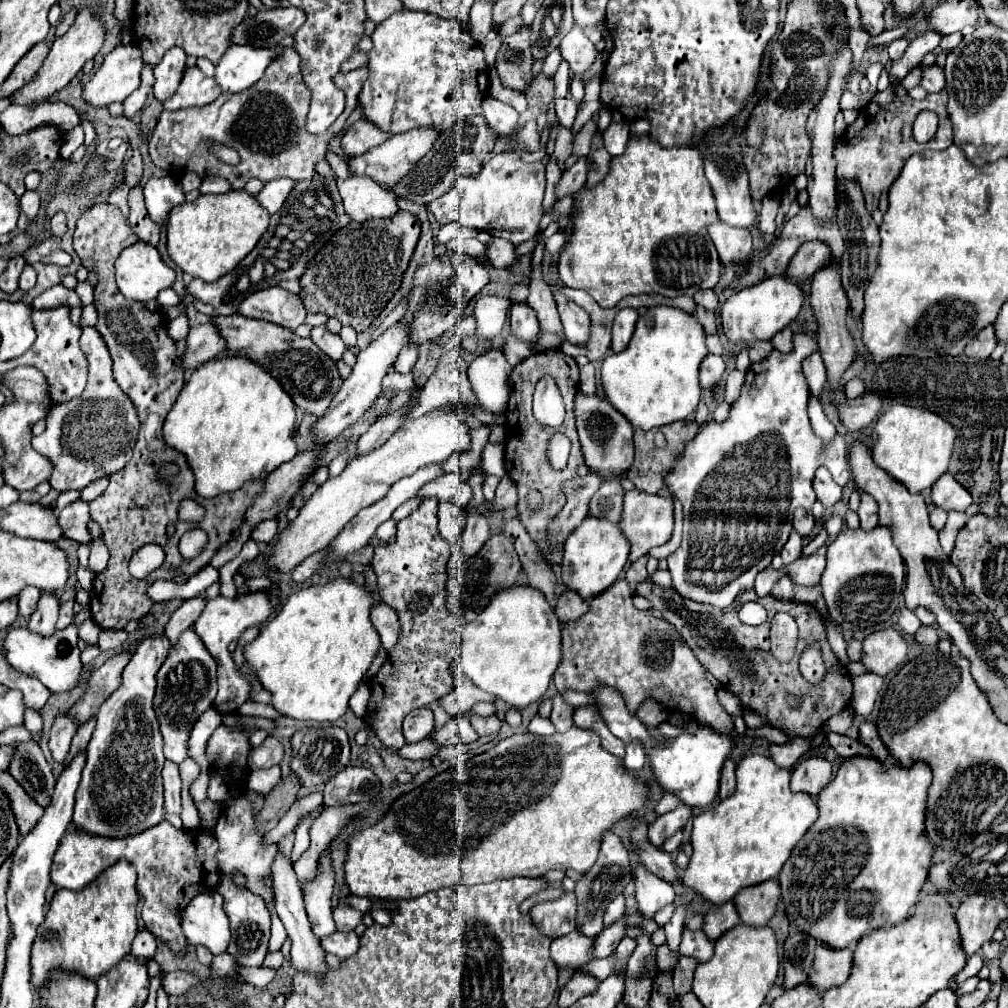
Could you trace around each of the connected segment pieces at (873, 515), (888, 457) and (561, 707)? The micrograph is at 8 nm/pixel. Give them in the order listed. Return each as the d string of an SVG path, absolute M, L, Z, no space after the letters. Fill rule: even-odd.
M861 494L861 506L859 506L859 518L861 518L861 530L869 532L877 526L877 504L875 498L869 494Z
M895 404L875 424L871 456L879 468L889 472L891 478L901 482L911 494L917 494L929 490L933 482L947 472L953 442L955 428L941 416L923 408Z
M561 694L553 696L553 712L551 712L551 722L555 728L571 728L573 724L573 706L567 704Z

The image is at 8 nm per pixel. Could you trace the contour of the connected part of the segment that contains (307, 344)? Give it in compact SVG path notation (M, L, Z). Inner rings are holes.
M239 314L215 316L211 320L227 342L227 356L245 356L253 362L257 360L257 364L265 368L283 386L283 390L291 396L297 408L315 416L323 416L323 412L329 408L329 402L335 396L335 390L341 388L341 380L335 362L323 356L323 352L315 348L311 338L299 338L295 332L279 328L277 324L271 324L267 320L245 318Z

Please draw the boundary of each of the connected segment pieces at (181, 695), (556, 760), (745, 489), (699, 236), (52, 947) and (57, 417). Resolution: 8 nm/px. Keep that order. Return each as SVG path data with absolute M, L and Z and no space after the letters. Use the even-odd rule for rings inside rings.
M191 628L181 634L177 644L171 648L167 660L157 672L157 692L153 700L153 708L157 720L161 724L161 734L165 740L165 758L181 764L187 758L187 740L197 718L211 708L217 694L215 680L215 660L209 656L207 648Z
M571 728L563 734L553 734L553 736L535 736L535 734L513 734L493 748L489 748L483 754L477 754L465 762L463 768L449 768L441 774L437 774L433 780L427 784L415 788L413 792L401 796L389 810L389 814L377 822L375 826L355 832L349 840L349 854L345 862L345 880L347 888L355 896L365 896L371 900L409 900L409 898L419 898L427 892L445 888L445 886L455 886L455 884L481 884L481 882L491 882L491 880L503 880L503 878L515 878L515 876L525 876L525 878L539 878L549 870L555 870L555 866L561 866L561 870L573 868L579 874L587 872L591 864L597 860L599 852L599 836L607 832L617 820L625 818L633 810L641 808L647 798L647 788L637 782L637 778L621 764L619 758L613 754L605 752L601 748L601 738L593 730L581 730L581 728Z
M795 336L793 338L793 344L795 344L795 350L789 352L789 354L783 354L783 352L777 352L773 350L763 362L759 364L751 364L749 372L747 372L747 380L743 384L743 390L741 390L741 396L739 400L731 406L731 412L729 412L729 418L721 424L717 424L715 420L711 420L709 424L701 426L699 434L689 440L685 444L685 450L683 450L683 456L679 456L675 460L675 464L671 466L671 472L667 472L663 476L663 484L665 488L669 490L669 494L673 498L677 498L681 504L683 504L683 510L685 510L685 524L683 524L683 542L681 546L677 548L677 552L673 552L671 556L667 556L667 568L671 572L671 578L673 578L673 588L677 590L677 594L681 594L685 600L693 600L693 602L703 602L703 604L731 604L735 600L735 596L739 594L739 590L745 590L745 588L753 588L753 582L755 582L755 576L765 570L769 564L771 564L771 558L775 554L781 552L781 548L785 546L791 530L793 530L793 524L791 524L791 512L795 508L807 508L811 510L813 502L815 502L815 494L813 494L813 476L815 476L815 468L819 466L827 466L829 472L833 474L835 482L839 482L839 486L847 486L847 482L851 480L851 466L849 466L849 460L847 460L847 444L843 440L843 436L839 436L839 440L831 440L829 444L823 444L823 440L813 432L811 428L811 422L809 422L809 416L807 416L807 400L809 400L809 390L807 390L807 380L801 372L801 362L815 352L817 348L817 342L811 338L811 336Z
M635 136L621 156L611 158L611 170L603 182L593 188L583 186L573 196L573 208L575 220L559 256L559 276L565 286L585 290L599 306L613 308L625 296L637 294L693 296L697 290L715 288L719 282L721 262L715 246L707 240L707 232L703 232L719 216L711 186L703 174L703 158L695 148L661 148L651 136Z
M119 860L107 868L103 876L97 876L97 880L87 884L87 888L55 892L45 914L45 924L39 926L31 950L31 982L37 994L47 988L47 974L51 974L55 968L75 970L85 978L97 980L103 972L119 964L129 954L131 942L139 930L139 894L135 882L135 868L127 860Z
M83 328L81 348L89 362L89 380L83 396L55 404L51 412L47 412L45 432L33 436L33 448L53 464L49 482L57 492L83 490L89 482L121 470L131 458L139 434L137 410L113 380L111 356L95 328ZM69 414L73 414L73 420L69 420Z

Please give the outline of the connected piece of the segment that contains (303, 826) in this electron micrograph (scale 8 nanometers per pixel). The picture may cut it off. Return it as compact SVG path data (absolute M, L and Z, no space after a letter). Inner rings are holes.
M313 818L309 820L301 820L299 826L297 826L297 832L295 832L295 844L293 844L293 850L291 850L291 862L297 862L301 858L301 854L309 848L309 826L311 826Z

